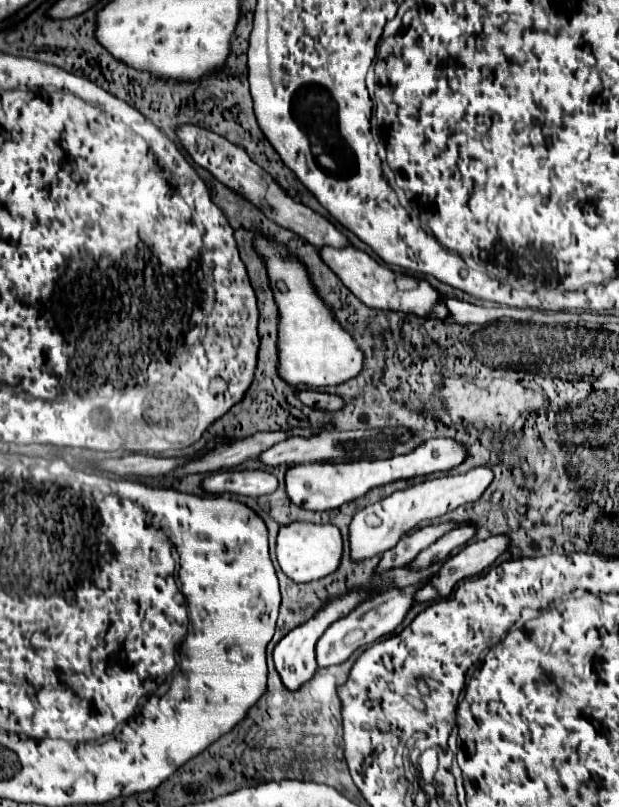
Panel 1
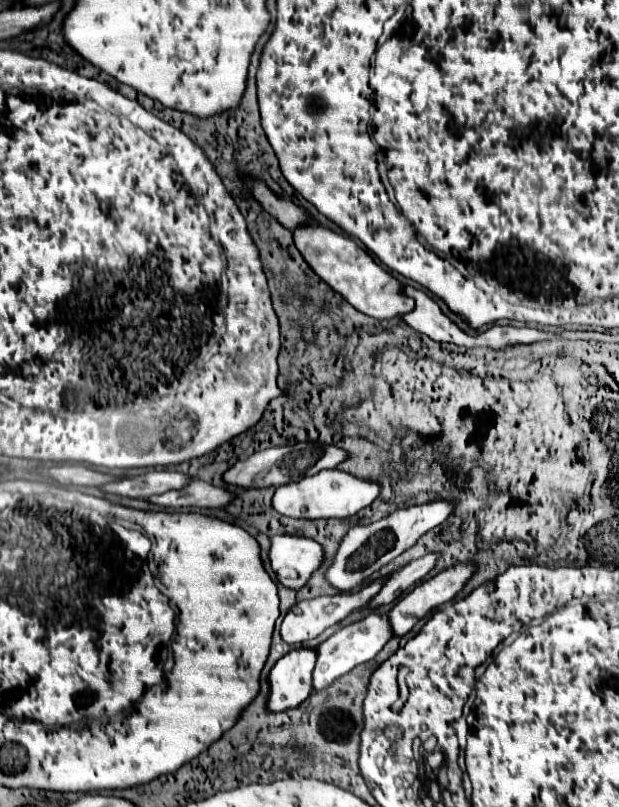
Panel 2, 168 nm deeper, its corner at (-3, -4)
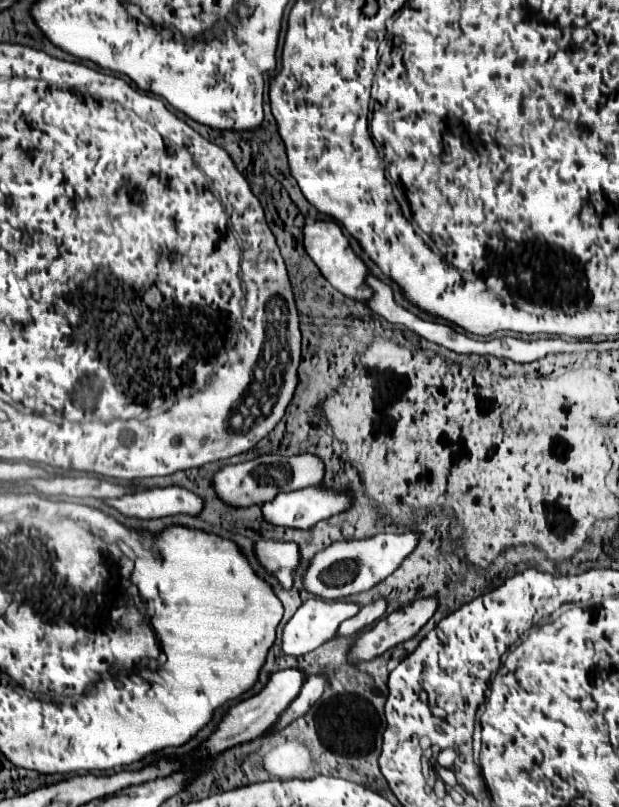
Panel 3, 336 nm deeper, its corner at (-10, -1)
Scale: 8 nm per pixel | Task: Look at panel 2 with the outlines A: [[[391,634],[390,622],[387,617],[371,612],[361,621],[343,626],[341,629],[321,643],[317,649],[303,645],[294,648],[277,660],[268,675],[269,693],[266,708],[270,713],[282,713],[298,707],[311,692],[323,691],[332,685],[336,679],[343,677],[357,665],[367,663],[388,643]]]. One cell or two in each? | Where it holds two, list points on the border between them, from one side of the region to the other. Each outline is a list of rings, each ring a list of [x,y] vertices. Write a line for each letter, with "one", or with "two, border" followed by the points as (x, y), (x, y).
A: two, border (316, 649), (315, 663), (310, 678), (312, 690)

